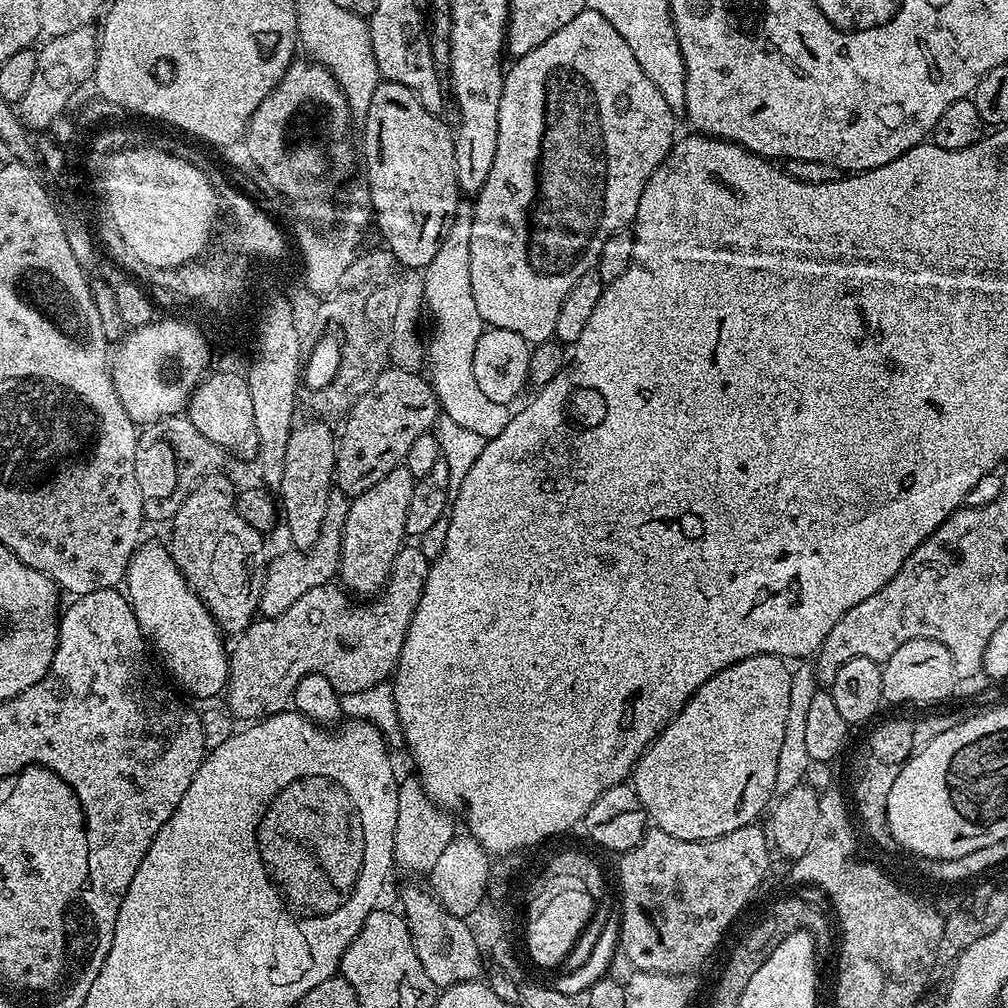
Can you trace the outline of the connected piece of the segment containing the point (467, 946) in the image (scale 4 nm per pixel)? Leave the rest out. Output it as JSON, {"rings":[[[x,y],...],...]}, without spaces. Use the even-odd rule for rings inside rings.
{"rings":[[[416,884],[406,887],[401,892],[400,902],[419,962],[437,989],[443,990],[450,985],[463,984],[470,980],[477,981],[481,977],[484,970],[482,954],[476,946],[475,936],[465,917],[450,914],[438,903],[429,889],[423,889]]]}

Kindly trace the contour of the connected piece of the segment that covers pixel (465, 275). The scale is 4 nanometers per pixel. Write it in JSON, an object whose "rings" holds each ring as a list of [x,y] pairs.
{"rings":[[[461,202],[456,208],[456,217],[446,230],[446,238],[442,238],[442,246],[438,246],[438,254],[423,269],[424,302],[427,309],[432,312],[432,320],[436,329],[432,332],[432,341],[426,344],[426,364],[432,367],[430,383],[436,391],[436,400],[440,403],[443,415],[450,417],[458,426],[470,430],[473,434],[482,434],[485,442],[498,438],[502,430],[506,430],[506,422],[510,422],[512,412],[509,405],[493,402],[483,390],[478,390],[478,382],[474,379],[474,346],[478,346],[478,338],[485,330],[485,323],[478,314],[478,305],[474,303],[474,290],[470,290],[470,226],[472,225],[473,205]]]}

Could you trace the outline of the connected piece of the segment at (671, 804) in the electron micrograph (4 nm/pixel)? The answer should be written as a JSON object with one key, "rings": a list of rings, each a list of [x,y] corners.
{"rings":[[[751,656],[739,660],[734,666],[714,674],[704,683],[696,693],[686,702],[686,706],[670,723],[665,724],[660,735],[648,745],[630,777],[630,783],[636,789],[640,806],[648,814],[648,819],[659,831],[674,834],[674,838],[683,840],[713,840],[719,836],[730,834],[739,828],[759,821],[765,815],[766,809],[773,803],[775,793],[775,779],[777,777],[778,754],[781,753],[782,738],[785,737],[786,718],[789,717],[790,688],[792,672],[784,664],[785,661],[778,656]]]}

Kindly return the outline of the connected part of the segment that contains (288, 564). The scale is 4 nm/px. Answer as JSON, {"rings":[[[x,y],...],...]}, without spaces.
{"rings":[[[333,490],[328,499],[328,513],[315,547],[308,551],[287,550],[281,556],[273,555],[269,559],[259,606],[259,611],[265,617],[271,618],[290,610],[290,606],[294,606],[294,602],[298,602],[298,598],[302,598],[302,594],[306,594],[314,586],[322,586],[337,579],[340,570],[340,543],[344,537],[349,503],[348,496],[339,490]]]}

